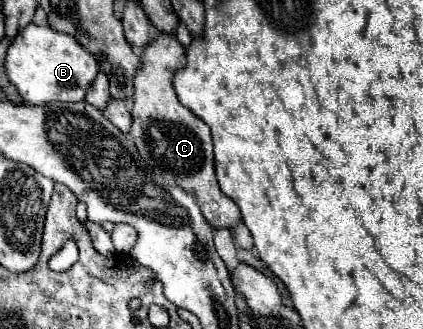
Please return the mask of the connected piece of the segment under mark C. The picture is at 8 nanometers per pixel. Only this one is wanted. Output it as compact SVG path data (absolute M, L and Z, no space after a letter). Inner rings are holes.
M156 33L152 43L142 53L140 73L134 77L134 107L132 107L132 139L154 169L154 173L166 177L172 185L182 185L198 197L198 205L206 221L216 229L234 229L240 221L238 205L226 197L216 181L214 159L212 159L212 137L206 123L202 123L190 109L186 109L174 91L172 77L186 65L186 51L174 35Z

